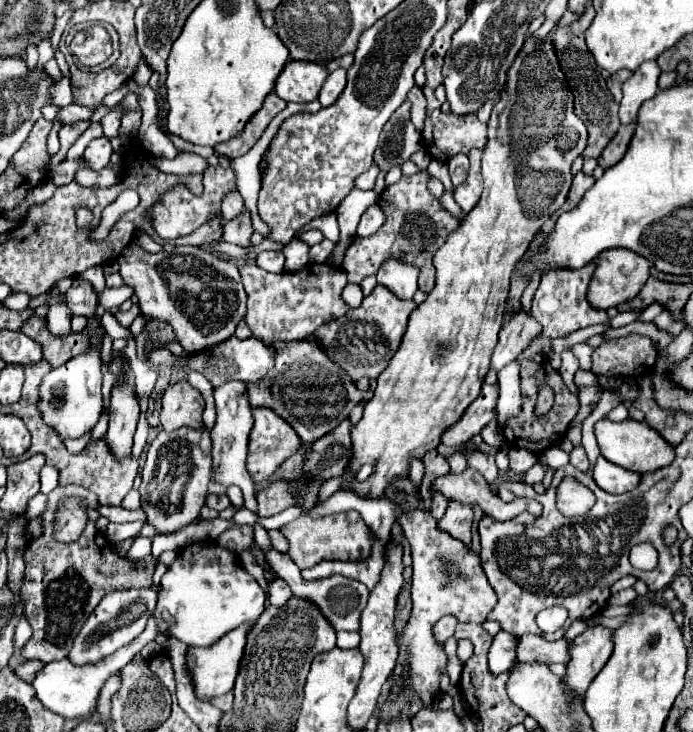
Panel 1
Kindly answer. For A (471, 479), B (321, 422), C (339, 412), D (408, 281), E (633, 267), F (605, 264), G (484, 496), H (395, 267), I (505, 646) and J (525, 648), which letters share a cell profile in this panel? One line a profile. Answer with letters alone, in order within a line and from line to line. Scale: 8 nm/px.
A G
B C
D H
E F
I
J

